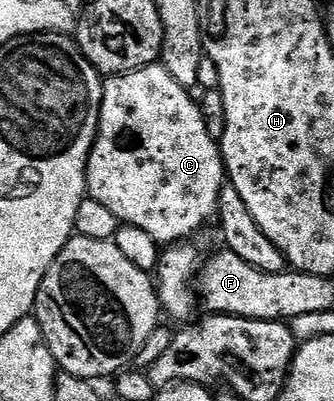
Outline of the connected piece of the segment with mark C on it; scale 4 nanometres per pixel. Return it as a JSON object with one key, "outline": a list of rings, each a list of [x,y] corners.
{"outline":[[[160,62],[108,76],[101,84],[97,136],[85,170],[88,198],[107,205],[122,224],[130,223],[151,233],[158,245],[192,240],[200,227],[212,224],[221,190],[227,186],[218,140],[207,133],[200,102],[189,95],[192,95],[190,88],[179,85]]]}

